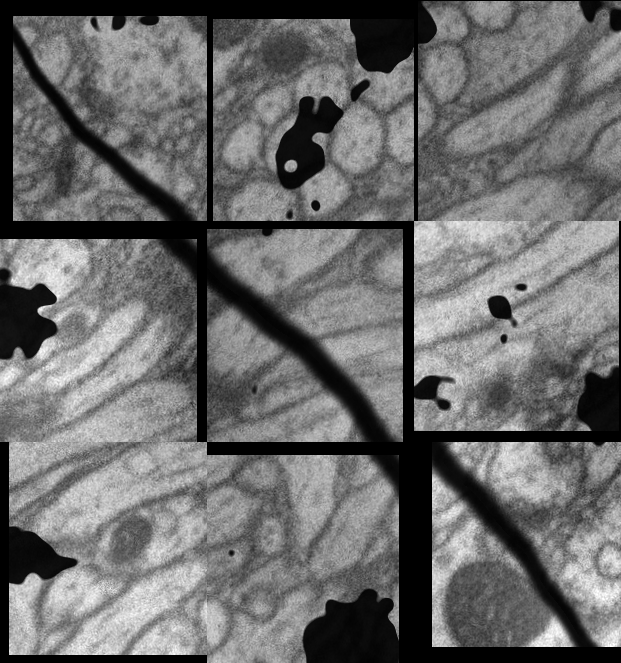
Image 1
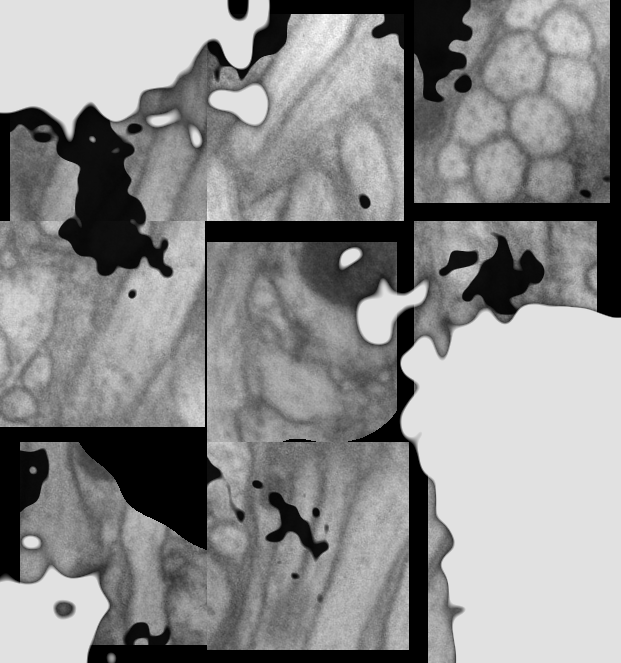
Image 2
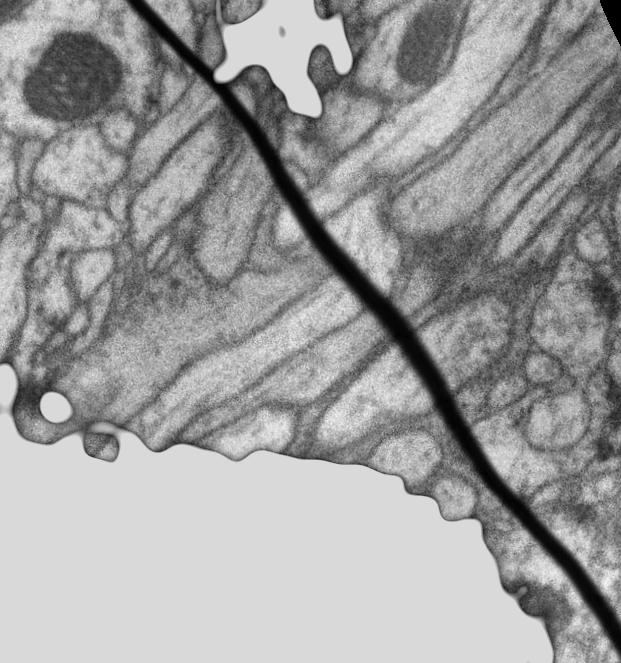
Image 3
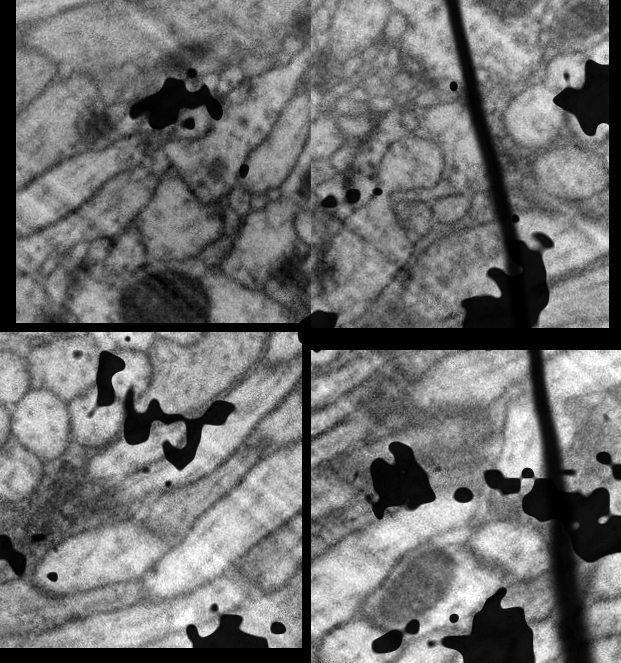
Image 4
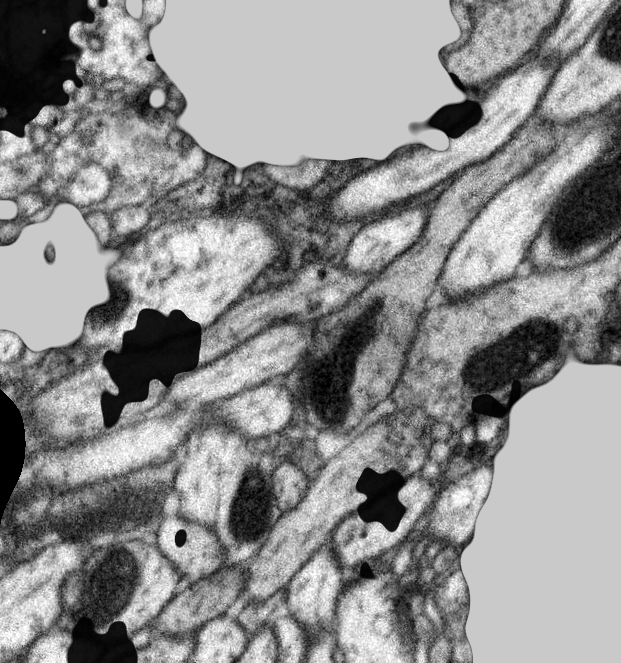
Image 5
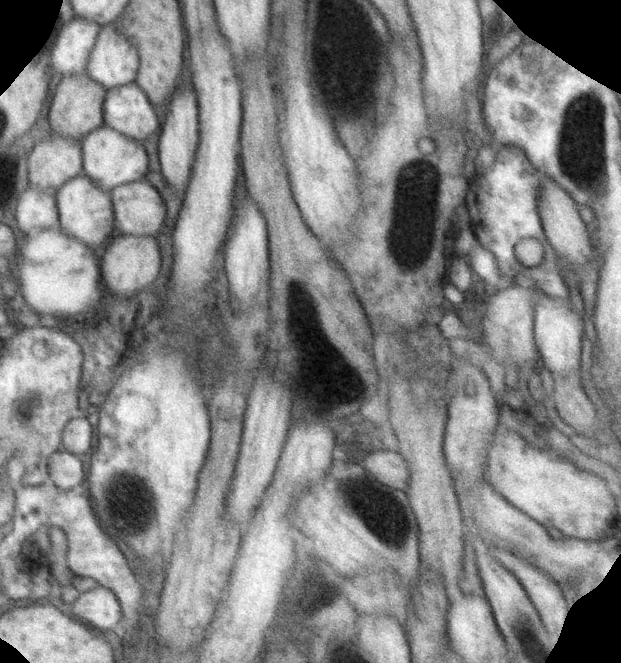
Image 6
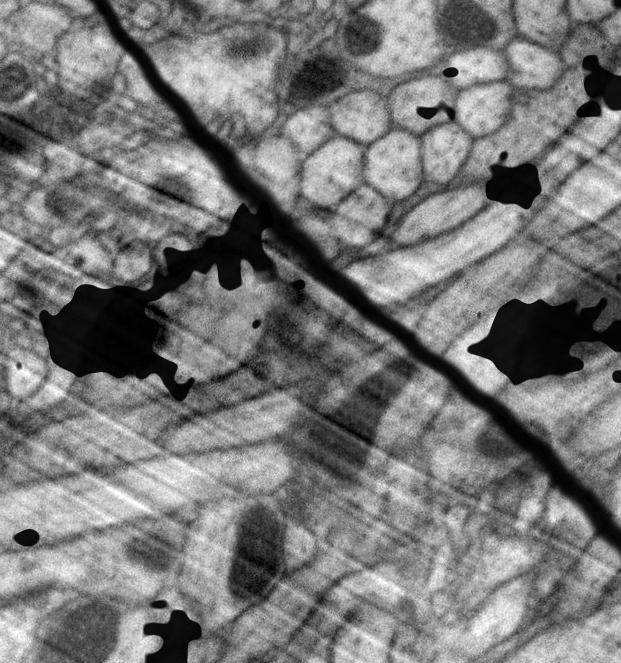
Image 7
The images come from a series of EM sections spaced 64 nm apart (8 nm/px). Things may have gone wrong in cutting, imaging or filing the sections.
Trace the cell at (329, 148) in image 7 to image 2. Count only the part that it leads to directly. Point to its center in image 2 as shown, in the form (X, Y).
(500, 167)

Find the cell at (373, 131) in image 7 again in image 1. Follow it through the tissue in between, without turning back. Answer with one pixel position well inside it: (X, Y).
(327, 90)

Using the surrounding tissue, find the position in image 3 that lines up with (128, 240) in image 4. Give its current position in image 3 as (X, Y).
(123, 131)

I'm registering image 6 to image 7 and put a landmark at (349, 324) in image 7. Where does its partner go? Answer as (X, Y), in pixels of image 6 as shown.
(232, 320)

